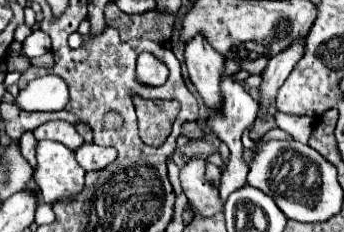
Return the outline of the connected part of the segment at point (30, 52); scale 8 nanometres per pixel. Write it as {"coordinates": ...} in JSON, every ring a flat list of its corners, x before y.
{"coordinates":[[33,29,33,33,23,41,23,55,27,55,29,59,45,55,49,49,51,49,51,39,41,29]]}

